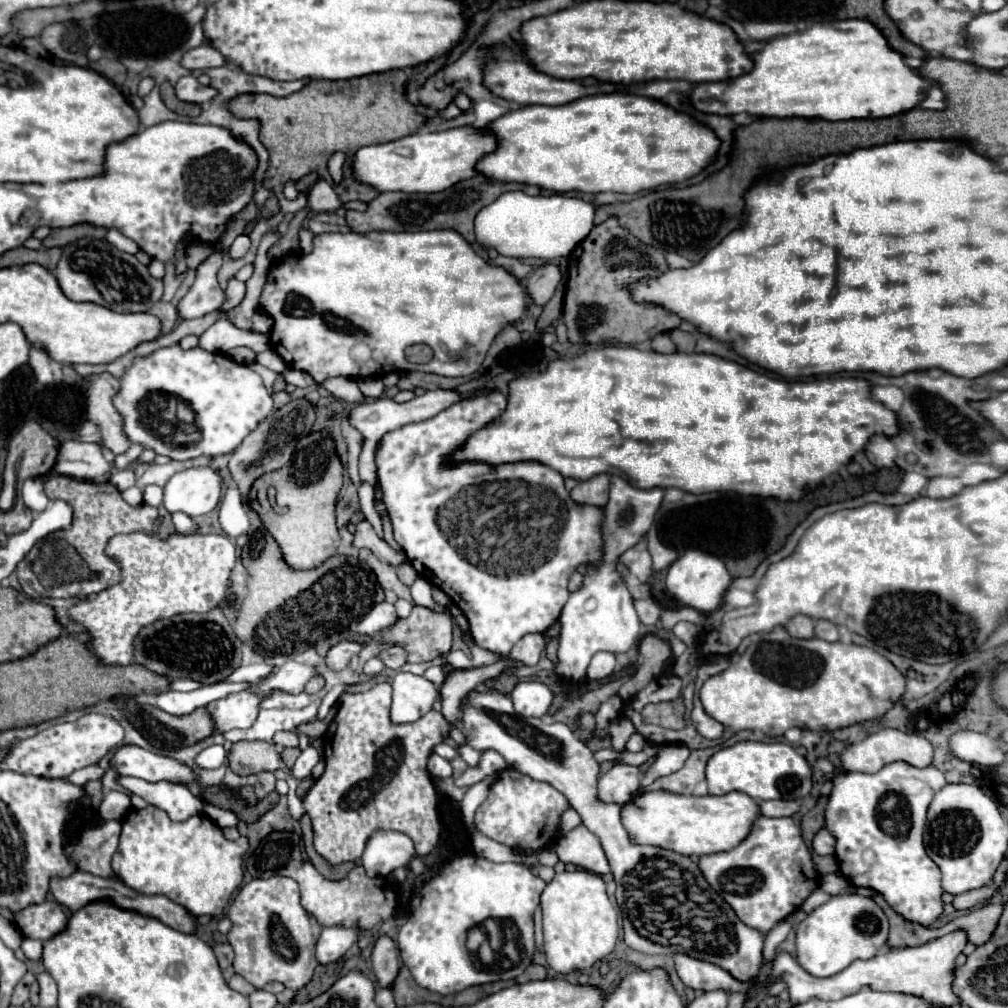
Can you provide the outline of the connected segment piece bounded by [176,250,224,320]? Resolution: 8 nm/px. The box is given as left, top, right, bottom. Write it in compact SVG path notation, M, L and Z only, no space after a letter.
M214 250L200 266L194 286L188 290L188 294L176 304L176 312L180 318L200 318L208 312L214 312L224 302L224 292L218 286L216 280L218 272L218 250Z

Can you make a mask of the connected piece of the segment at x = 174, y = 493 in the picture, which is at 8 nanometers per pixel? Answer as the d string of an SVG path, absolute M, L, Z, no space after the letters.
M200 466L200 468L188 468L182 470L178 474L174 474L166 486L164 486L164 508L174 514L174 512L184 512L192 518L196 516L204 516L210 510L214 510L222 498L222 488L224 482L220 478L220 474L208 466Z

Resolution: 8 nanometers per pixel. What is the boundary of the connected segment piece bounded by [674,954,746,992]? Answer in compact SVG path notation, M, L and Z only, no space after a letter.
M674 954L674 962L676 962L676 972L680 976L680 980L694 988L694 990L728 990L728 992L742 992L746 990L746 984L734 980L726 970L704 962L704 960L696 960L690 958L686 954Z

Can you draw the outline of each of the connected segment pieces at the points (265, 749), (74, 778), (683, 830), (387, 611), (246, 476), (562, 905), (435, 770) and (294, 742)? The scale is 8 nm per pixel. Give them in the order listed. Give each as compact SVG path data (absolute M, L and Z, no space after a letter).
M236 742L228 754L230 768L240 774L256 774L264 770L278 770L282 764L280 752L270 742Z
M88 766L88 768L82 768L82 770L78 770L78 772L72 772L70 776L68 776L68 780L70 782L74 782L74 784L86 784L86 782L90 782L90 780L100 780L102 776L104 776L104 768L100 768L100 766Z
M652 790L652 792L638 792L630 802L622 804L622 824L628 830L628 836L634 844L648 844L658 846L664 850L674 850L684 856L706 856L710 852L726 852L736 848L750 832L750 824L758 816L758 802L746 796L744 792L730 792L724 796L684 796L672 794L666 790Z
M382 602L382 604L376 604L376 606L362 618L362 622L356 626L356 632L358 632L358 634L374 636L374 634L378 634L380 630L392 626L396 620L398 620L398 616L396 616L394 606L388 604L388 602Z
M298 398L286 406L282 406L280 410L276 410L270 418L266 418L258 430L254 430L232 454L230 462L228 462L228 470L234 478L234 482L238 484L238 490L242 492L242 498L246 500L248 498L248 492L254 484L254 480L258 480L262 474L266 472L274 472L282 466L286 466L292 458L292 452L298 444L300 438L304 438L312 424L316 420L316 414L314 414L314 408L312 404L306 400L306 398Z
M588 870L556 874L554 880L544 888L540 904L544 954L554 972L582 972L614 950L618 940L618 908L608 898L606 884L598 874Z
M432 754L430 760L428 760L428 772L430 772L434 778L450 778L450 776L452 776L452 766L450 766L450 762L444 760L442 756Z
M276 732L274 744L278 744L278 746L298 746L298 734L296 732Z

